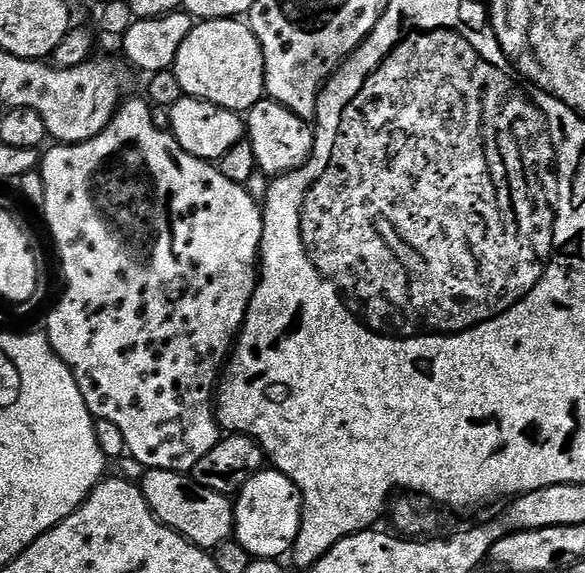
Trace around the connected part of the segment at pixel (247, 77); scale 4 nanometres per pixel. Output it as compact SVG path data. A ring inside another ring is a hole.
M242 18L203 20L195 23L192 34L184 38L184 46L180 46L176 54L172 71L185 95L194 96L197 100L207 100L239 114L249 112L252 106L256 106L256 102L260 102L266 96L264 54L260 50L256 34L251 30L249 23Z

